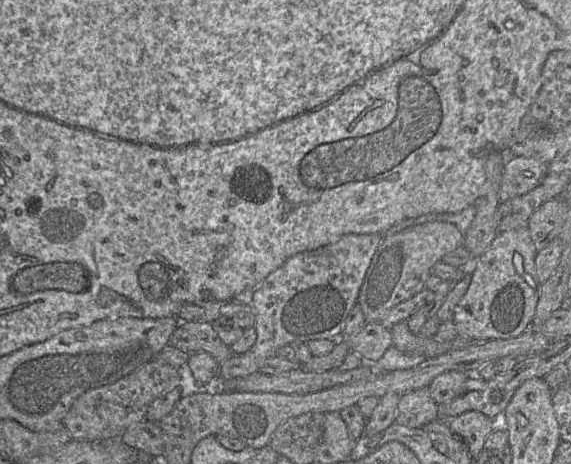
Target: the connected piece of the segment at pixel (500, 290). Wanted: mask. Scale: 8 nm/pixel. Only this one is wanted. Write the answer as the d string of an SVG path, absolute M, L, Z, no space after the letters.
M526 225L499 232L486 251L468 268L471 283L457 304L453 319L459 338L473 341L507 339L530 328L541 285L535 272L536 252Z

